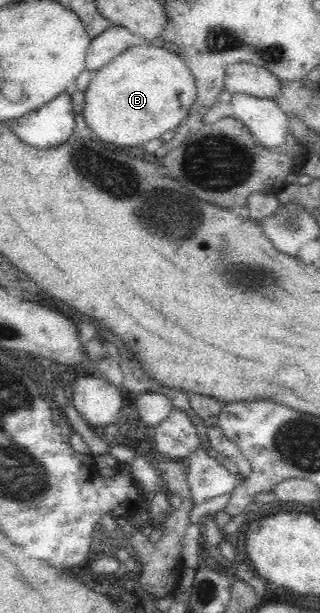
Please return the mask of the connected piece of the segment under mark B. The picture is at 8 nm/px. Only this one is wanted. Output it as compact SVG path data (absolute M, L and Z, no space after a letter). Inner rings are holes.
M137 43L92 73L84 90L81 114L93 137L118 146L134 146L175 131L192 108L194 98L196 85L180 55Z

